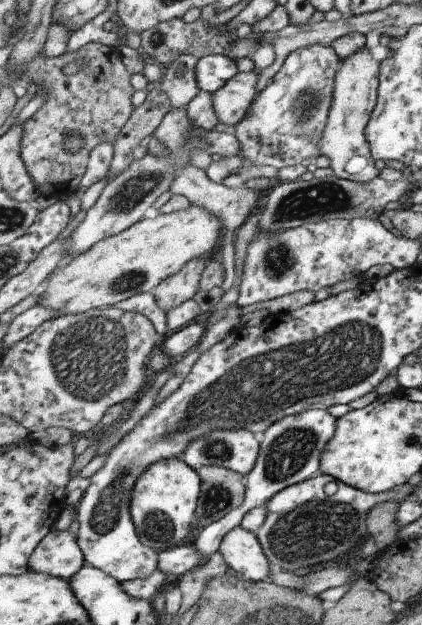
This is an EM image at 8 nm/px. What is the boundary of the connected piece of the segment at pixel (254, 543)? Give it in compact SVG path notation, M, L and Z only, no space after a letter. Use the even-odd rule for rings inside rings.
M241 525L234 527L223 536L219 552L229 569L234 570L242 579L271 580L273 566L256 533Z

